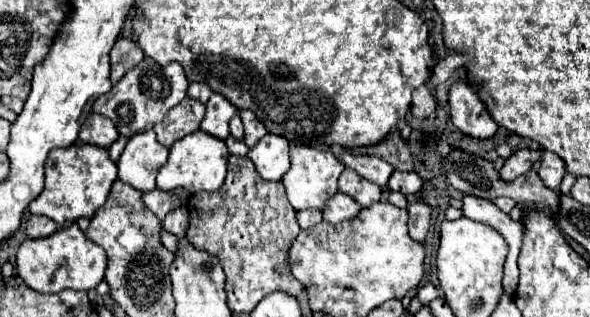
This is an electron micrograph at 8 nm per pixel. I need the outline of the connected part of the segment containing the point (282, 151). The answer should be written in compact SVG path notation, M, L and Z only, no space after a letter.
M266 134L256 146L248 150L248 158L256 166L260 178L264 180L280 180L288 168L288 140L278 134Z

